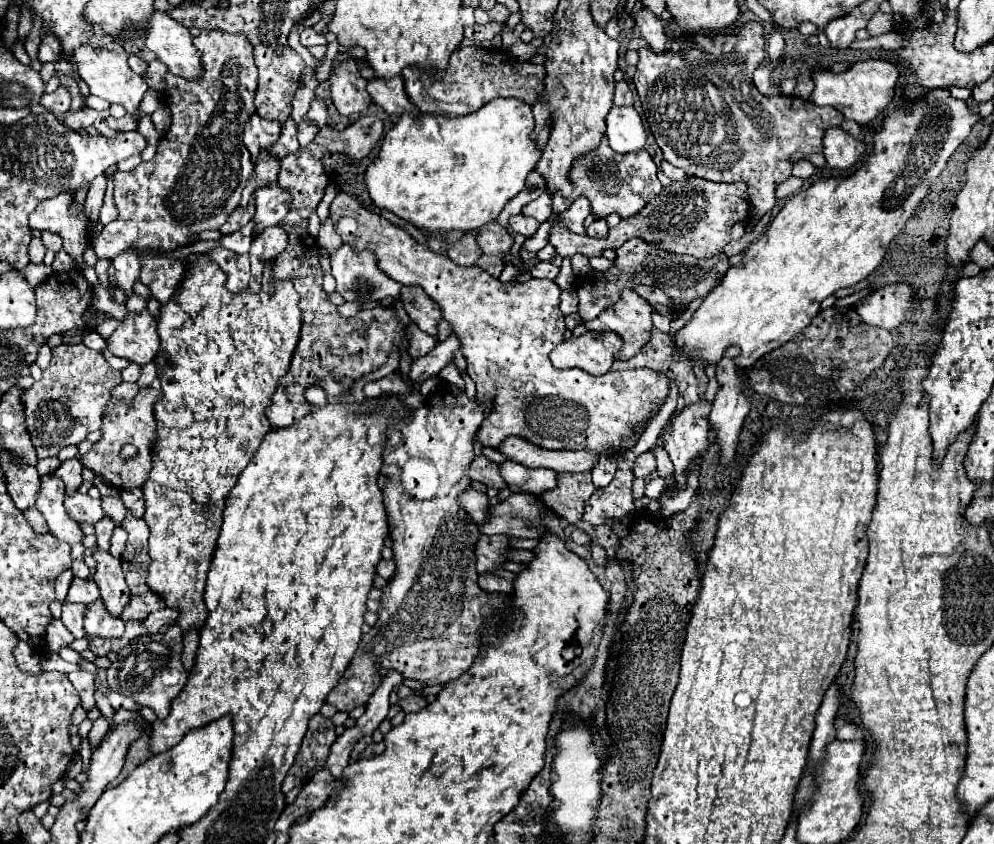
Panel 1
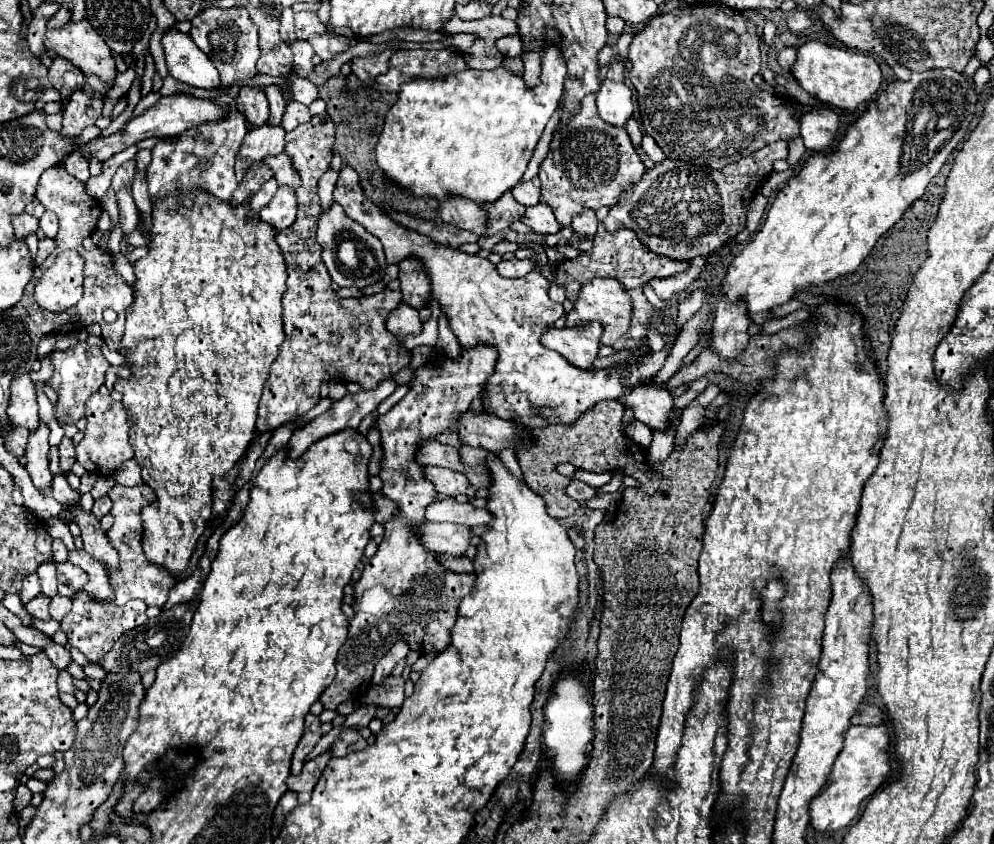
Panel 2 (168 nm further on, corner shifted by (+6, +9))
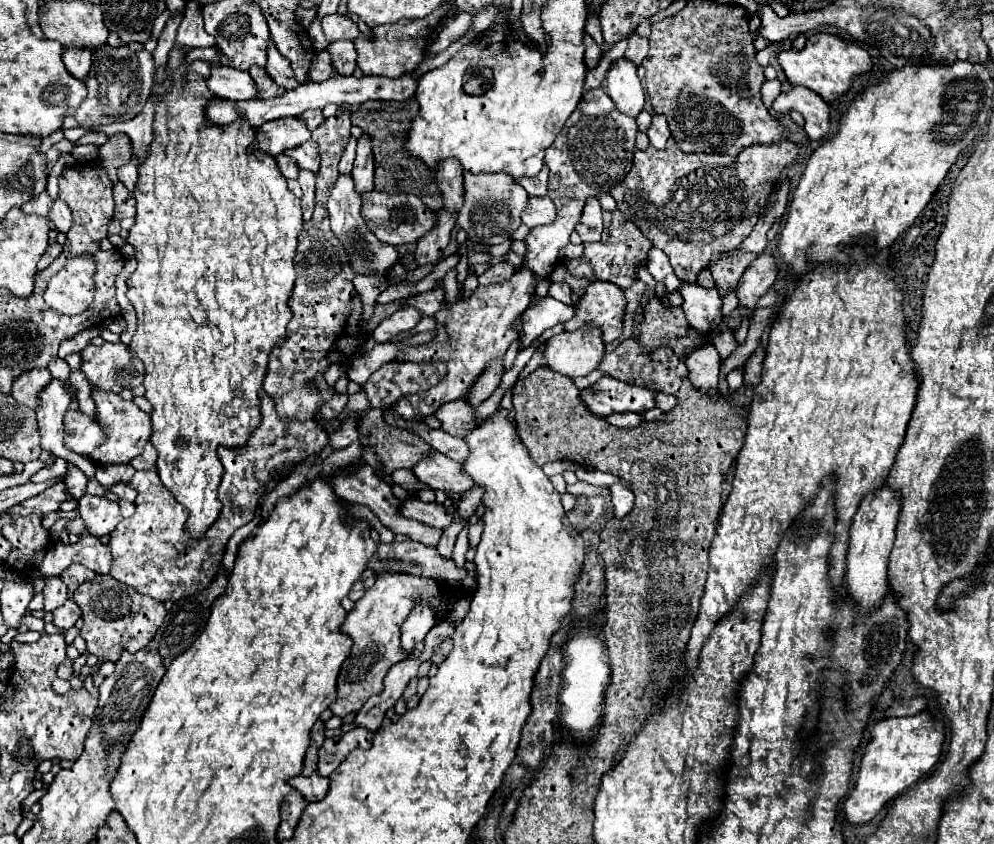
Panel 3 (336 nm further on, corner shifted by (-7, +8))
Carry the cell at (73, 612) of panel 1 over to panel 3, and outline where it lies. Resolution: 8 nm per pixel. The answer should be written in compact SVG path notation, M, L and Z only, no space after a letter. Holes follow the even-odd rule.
M69 598L61 608L53 610L53 624L57 628L73 628L75 622L81 618L81 608L77 606L77 602L73 598Z

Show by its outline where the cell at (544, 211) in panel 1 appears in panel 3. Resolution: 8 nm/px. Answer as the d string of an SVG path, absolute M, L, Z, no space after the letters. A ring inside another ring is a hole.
M545 166L537 176L533 176L533 180L519 180L519 184L527 190L529 196L545 196L547 194L547 176L549 176L549 168Z

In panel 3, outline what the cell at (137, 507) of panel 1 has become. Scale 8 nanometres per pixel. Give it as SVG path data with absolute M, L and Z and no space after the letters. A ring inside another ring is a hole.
M149 442L149 444L145 444L143 454L139 454L139 456L135 456L131 460L131 466L135 470L153 470L155 468L155 462L157 462L157 450Z

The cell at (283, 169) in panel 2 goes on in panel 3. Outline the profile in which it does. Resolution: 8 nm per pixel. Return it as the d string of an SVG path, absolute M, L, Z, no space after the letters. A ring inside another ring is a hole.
M313 140L301 144L301 148L293 148L293 152L287 152L287 156L297 162L299 170L309 170L309 172L319 170L319 152Z

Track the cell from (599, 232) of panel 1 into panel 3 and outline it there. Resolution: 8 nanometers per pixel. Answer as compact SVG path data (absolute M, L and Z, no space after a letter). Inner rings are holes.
M589 198L585 208L583 208L583 216L577 224L577 234L581 236L581 240L587 242L599 242L601 234L603 234L603 216L601 216L601 204L597 198Z

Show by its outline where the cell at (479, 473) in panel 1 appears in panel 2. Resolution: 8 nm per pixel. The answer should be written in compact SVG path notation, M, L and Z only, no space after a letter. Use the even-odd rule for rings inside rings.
M428 439L428 443L420 447L420 455L416 455L416 461L420 461L420 465L438 465L452 471L464 471L458 447L442 445L434 439Z

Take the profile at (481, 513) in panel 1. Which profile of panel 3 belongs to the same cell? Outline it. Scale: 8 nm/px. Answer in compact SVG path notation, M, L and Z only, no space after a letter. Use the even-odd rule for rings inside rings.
M433 452L431 458L421 460L413 468L413 472L423 484L427 484L433 490L441 490L447 496L461 494L473 486L473 478L465 474L455 460L449 460L439 452Z

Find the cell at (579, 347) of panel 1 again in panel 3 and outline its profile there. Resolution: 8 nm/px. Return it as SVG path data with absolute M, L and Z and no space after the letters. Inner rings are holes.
M581 326L575 332L551 336L545 346L543 366L569 378L587 376L597 368L605 354L603 332L599 326Z

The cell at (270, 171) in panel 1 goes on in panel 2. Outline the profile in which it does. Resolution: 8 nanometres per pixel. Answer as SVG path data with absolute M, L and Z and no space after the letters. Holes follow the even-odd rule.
M264 123L264 127L252 127L240 145L240 155L248 163L262 161L268 155L280 155L286 145L284 135L286 131L280 125Z

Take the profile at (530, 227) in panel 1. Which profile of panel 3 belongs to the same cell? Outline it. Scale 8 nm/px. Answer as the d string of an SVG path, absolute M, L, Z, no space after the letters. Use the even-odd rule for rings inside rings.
M463 172L463 176L465 176L465 204L457 216L457 226L463 228L473 242L501 244L507 238L511 238L511 234L521 224L521 212L529 204L529 194L517 182L511 182L509 176L505 176L503 172L477 176Z

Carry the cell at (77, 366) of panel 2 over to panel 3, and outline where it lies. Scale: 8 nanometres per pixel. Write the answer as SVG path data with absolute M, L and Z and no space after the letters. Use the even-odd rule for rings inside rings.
M89 344L81 352L81 370L91 388L121 392L143 382L143 364L131 356L125 344Z

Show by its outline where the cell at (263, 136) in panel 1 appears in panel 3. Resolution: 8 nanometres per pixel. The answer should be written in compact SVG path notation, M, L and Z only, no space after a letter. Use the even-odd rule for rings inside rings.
M251 68L249 74L251 74L251 78L255 80L257 98L259 98L259 100L267 100L267 98L275 98L275 96L283 96L283 94L285 94L285 90L283 90L281 86L277 86L277 84L267 76L265 70L261 70L261 68Z

